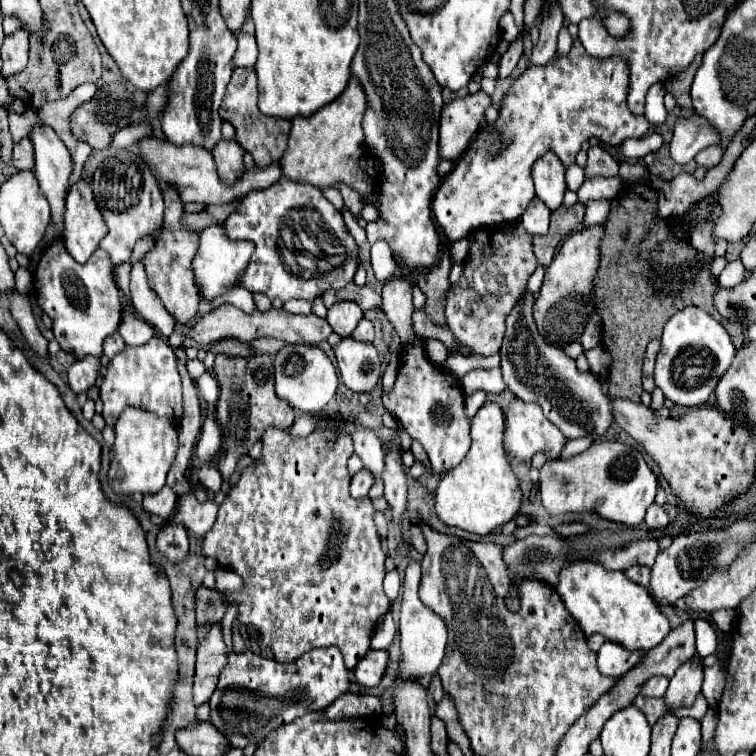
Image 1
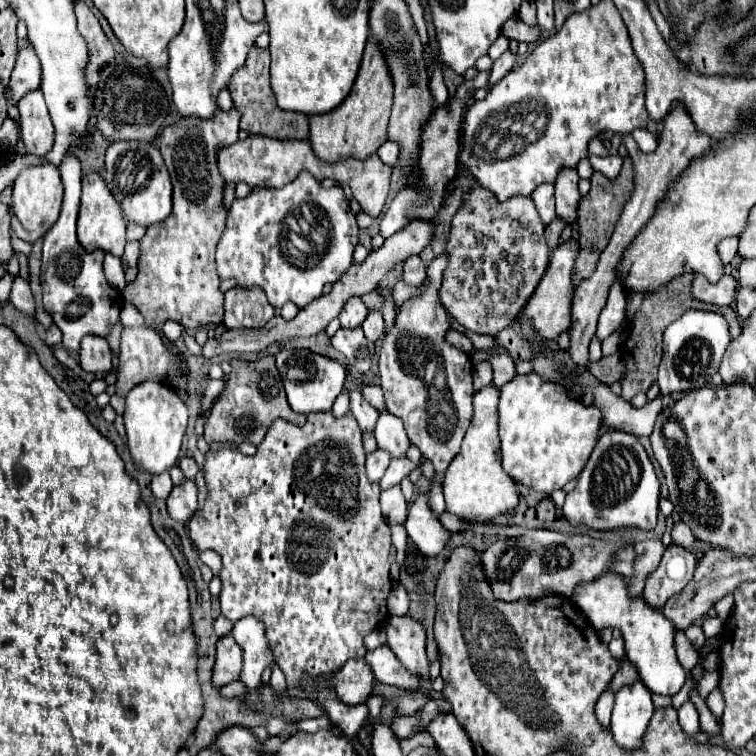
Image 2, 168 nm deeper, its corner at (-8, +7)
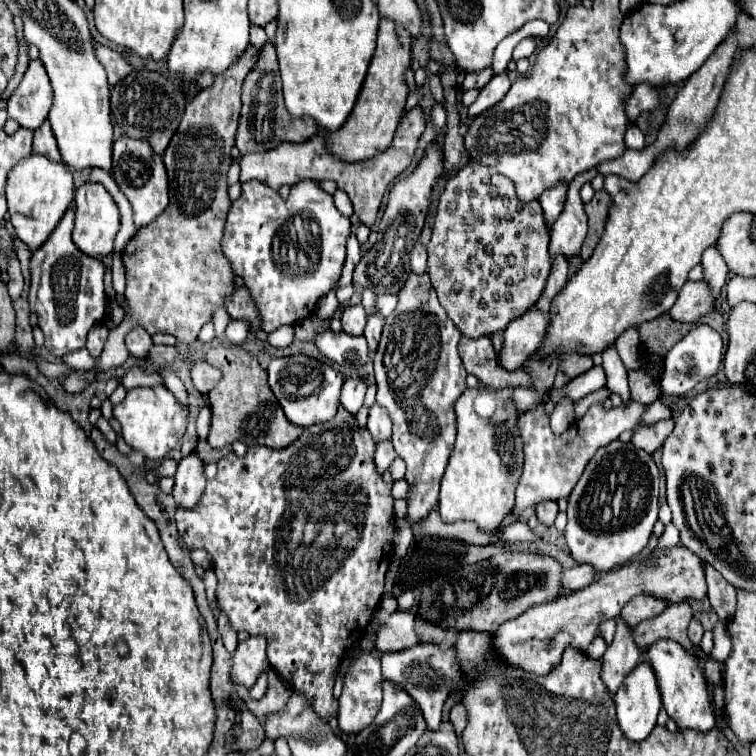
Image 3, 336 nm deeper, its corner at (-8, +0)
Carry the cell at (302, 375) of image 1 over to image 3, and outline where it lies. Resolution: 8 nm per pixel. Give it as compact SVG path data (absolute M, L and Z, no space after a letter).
M296 354L296 356L286 356L286 358L274 358L270 362L268 384L272 392L276 394L286 418L296 426L306 428L306 426L322 424L334 418L340 406L340 390L344 384L344 376L342 372L334 370L328 364L322 364L304 354Z

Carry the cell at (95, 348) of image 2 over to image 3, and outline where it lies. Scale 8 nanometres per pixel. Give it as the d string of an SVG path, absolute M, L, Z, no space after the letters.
M102 324L102 326L94 326L94 330L90 330L90 334L88 334L88 342L86 342L86 348L88 348L88 352L90 352L94 358L100 356L106 338L108 338L108 328L106 328L104 324Z

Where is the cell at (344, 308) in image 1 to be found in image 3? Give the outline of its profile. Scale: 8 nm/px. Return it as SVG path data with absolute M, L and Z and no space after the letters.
M354 304L354 306L348 306L342 314L342 330L346 334L352 334L352 336L360 336L364 332L364 324L366 324L366 310L362 304Z

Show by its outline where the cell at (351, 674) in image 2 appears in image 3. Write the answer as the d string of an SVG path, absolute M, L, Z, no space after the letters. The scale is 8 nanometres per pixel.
M362 654L356 664L350 666L348 674L346 674L346 682L342 688L341 696L339 697L339 708L337 714L338 724L344 732L348 734L358 734L360 730L364 730L364 726L368 726L374 716L380 710L382 704L382 672L380 672L380 662L378 656L374 654Z

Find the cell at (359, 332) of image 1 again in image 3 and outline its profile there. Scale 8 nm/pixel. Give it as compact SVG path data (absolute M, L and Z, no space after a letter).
M370 316L364 328L364 336L368 340L368 348L374 352L378 348L380 336L382 336L382 328L384 328L384 318L382 316Z

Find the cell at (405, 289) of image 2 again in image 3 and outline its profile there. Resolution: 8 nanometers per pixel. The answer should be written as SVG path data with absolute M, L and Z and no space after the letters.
M397 294L379 295L376 301L376 309L383 317L388 317L394 311L398 302Z

